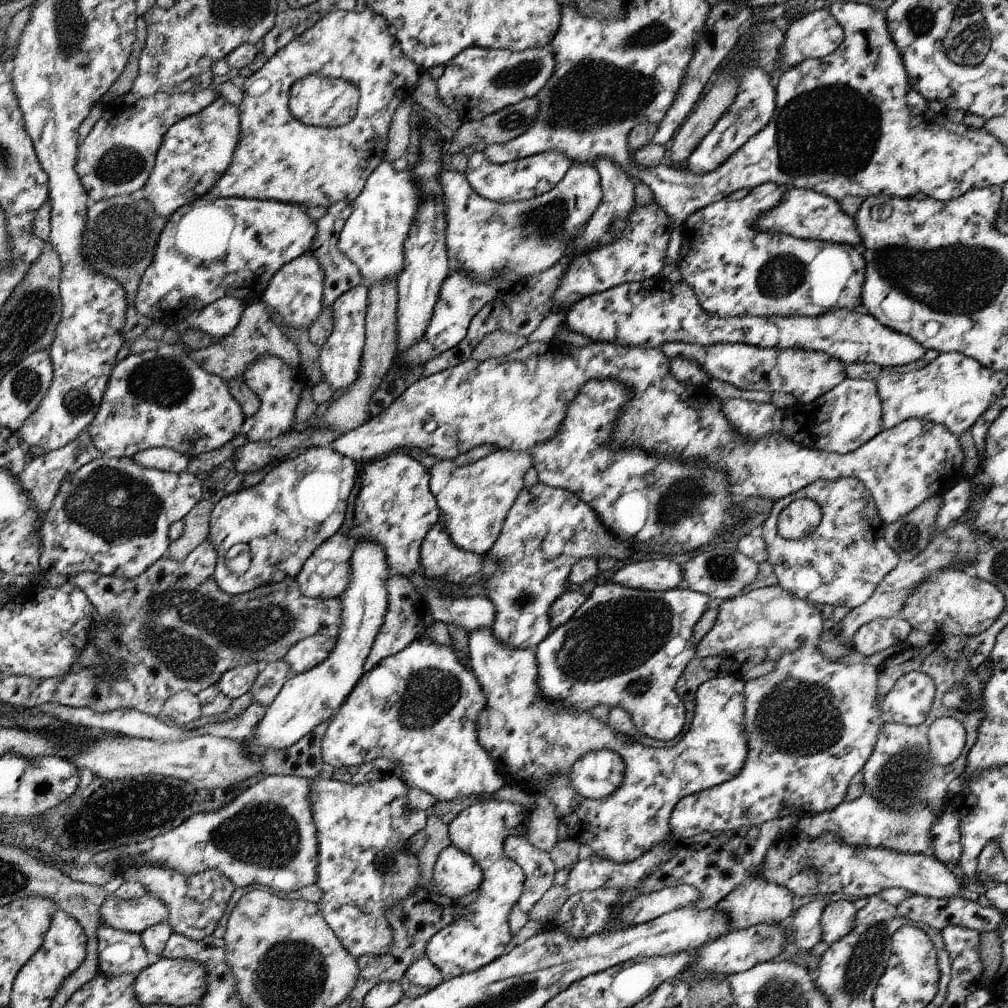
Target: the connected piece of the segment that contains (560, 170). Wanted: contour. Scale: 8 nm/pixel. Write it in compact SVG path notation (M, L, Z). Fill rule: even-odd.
M481 148L469 157L464 170L471 187L484 198L497 203L513 203L534 199L551 191L564 178L573 160L562 151L544 151L503 165L492 164Z

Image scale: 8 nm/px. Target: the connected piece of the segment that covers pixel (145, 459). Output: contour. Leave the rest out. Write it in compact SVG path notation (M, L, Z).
M156 447L147 451L140 451L139 454L132 455L131 459L147 469L160 469L173 473L186 471L190 461L188 455L168 447Z

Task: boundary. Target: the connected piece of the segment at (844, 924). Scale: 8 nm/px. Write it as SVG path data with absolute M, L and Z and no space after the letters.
M845 897L831 899L821 916L821 925L823 928L822 941L832 944L843 936L846 936L852 930L857 912L858 910L854 907L854 900Z

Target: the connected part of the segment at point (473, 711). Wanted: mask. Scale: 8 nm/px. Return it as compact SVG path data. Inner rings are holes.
M430 637L413 640L406 648L383 658L363 674L326 729L322 740L323 761L340 767L370 762L381 756L388 757L400 772L400 779L432 793L438 801L495 793L505 786L505 780L491 754L480 746L477 737L477 718L487 701L478 681L450 645L435 643Z

